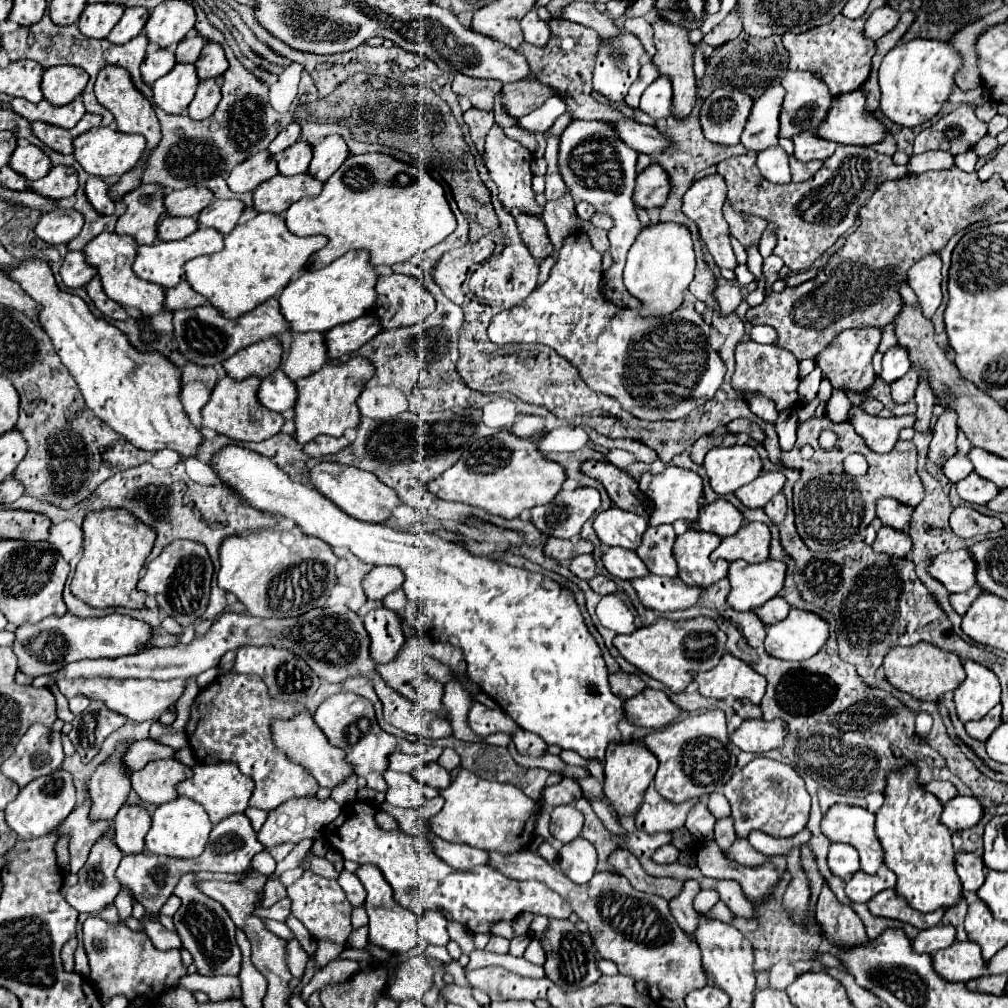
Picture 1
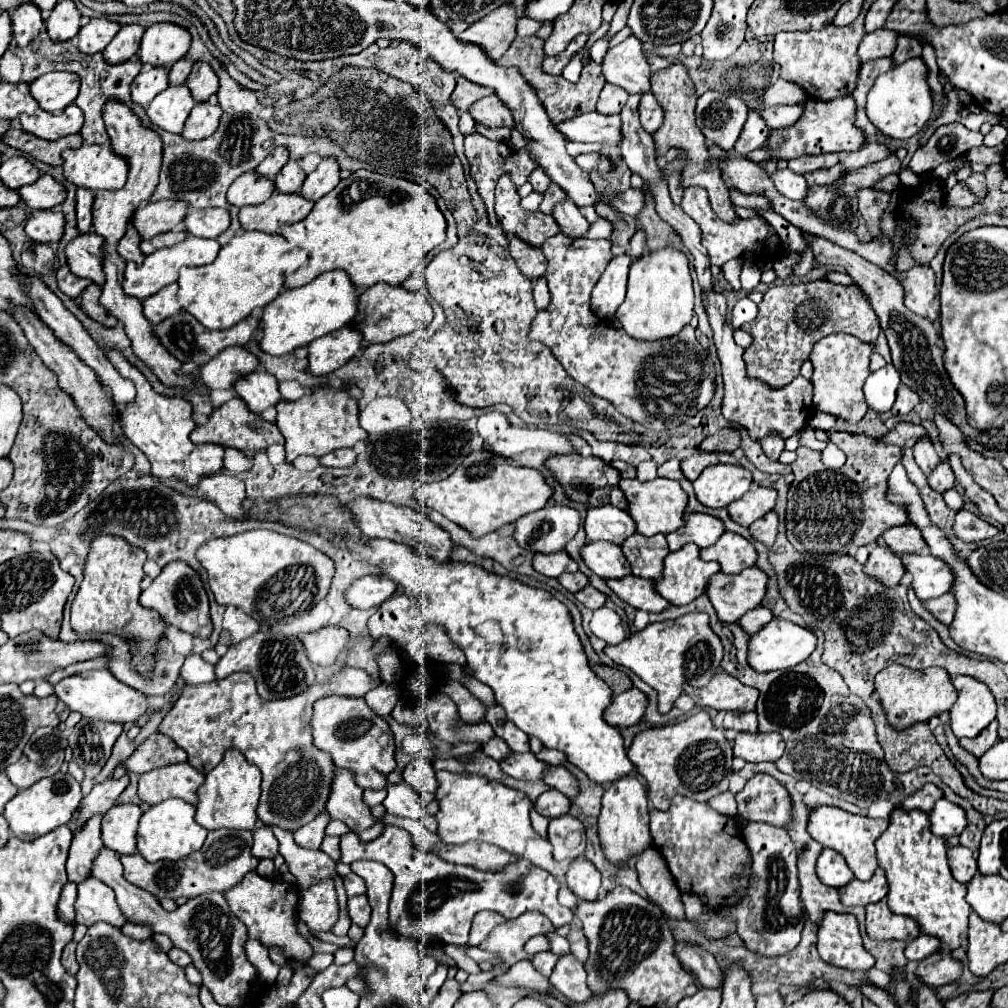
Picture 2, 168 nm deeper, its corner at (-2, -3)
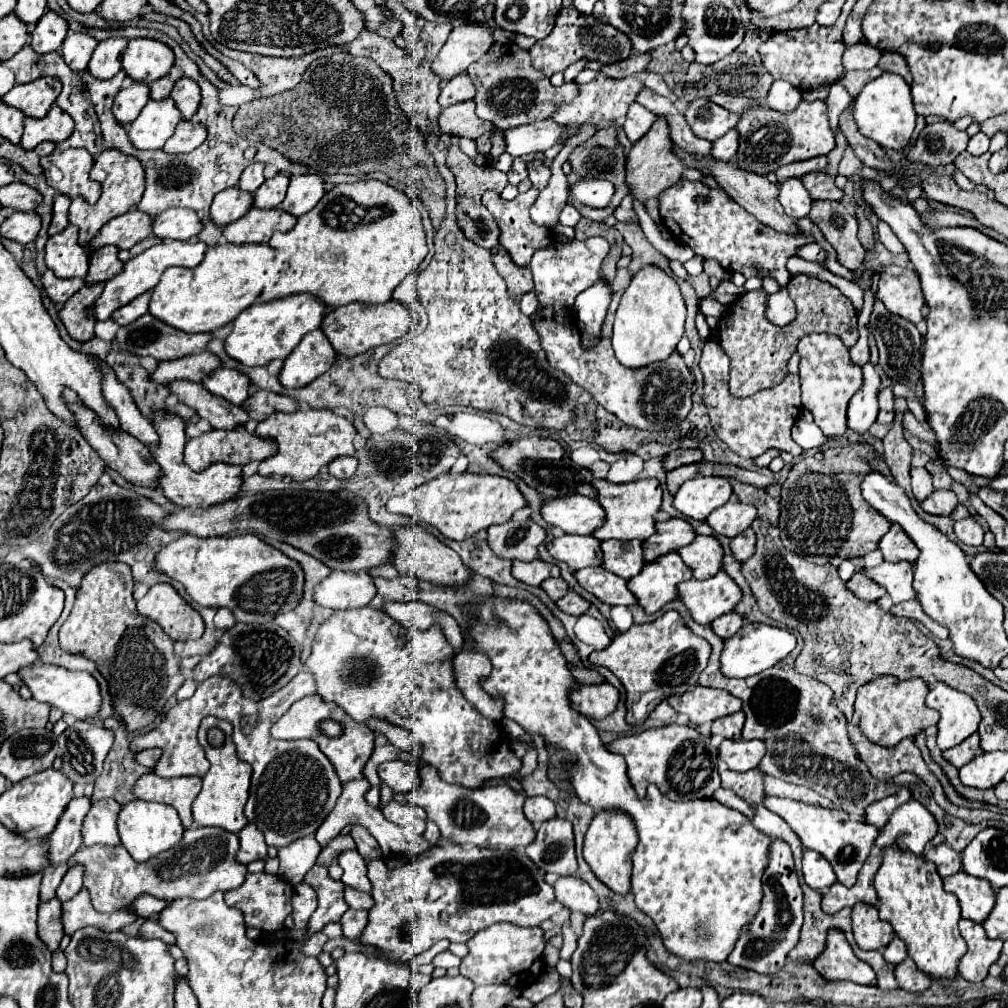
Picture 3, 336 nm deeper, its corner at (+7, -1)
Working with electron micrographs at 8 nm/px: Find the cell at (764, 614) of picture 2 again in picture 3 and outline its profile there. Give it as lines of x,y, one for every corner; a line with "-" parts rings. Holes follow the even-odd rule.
729,612
729,614
723,614
723,616
715,618
715,620
711,622
711,628
713,628
713,632
715,632
719,638
727,640
727,638
731,638
743,624
745,624
745,618
739,618
739,614

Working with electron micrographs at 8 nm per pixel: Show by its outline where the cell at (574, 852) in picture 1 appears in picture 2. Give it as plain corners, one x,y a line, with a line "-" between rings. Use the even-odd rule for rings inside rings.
580,856
578,860
570,862
570,868
566,872
566,884
580,900
596,900
600,888
600,872
592,864
592,860

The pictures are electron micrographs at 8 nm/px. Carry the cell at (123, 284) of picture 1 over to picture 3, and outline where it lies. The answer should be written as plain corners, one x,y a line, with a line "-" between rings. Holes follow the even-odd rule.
67,226
63,232
47,240
45,264
57,278
85,278
89,254
83,246
79,246
75,226

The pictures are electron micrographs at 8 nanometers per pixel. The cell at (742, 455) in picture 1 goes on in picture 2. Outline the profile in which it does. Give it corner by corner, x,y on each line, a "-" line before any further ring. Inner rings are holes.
714,464
694,480
694,490
704,506
720,508
742,498
752,486
752,472
740,464

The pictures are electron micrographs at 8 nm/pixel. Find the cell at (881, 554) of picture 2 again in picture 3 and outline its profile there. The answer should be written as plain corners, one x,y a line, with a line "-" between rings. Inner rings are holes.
855,572
847,582
847,590
851,590
863,602
877,602
885,596
885,590
881,586
875,586
875,582
869,582
869,578
863,578
863,574
859,572

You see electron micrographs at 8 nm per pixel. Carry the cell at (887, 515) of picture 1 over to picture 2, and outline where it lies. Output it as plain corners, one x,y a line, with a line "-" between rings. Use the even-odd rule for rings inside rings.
902,524
902,526
888,528
882,534
882,538
884,538
884,542
896,554
902,554
902,552
920,552
922,546
926,544
924,538
922,538
922,532
914,524

